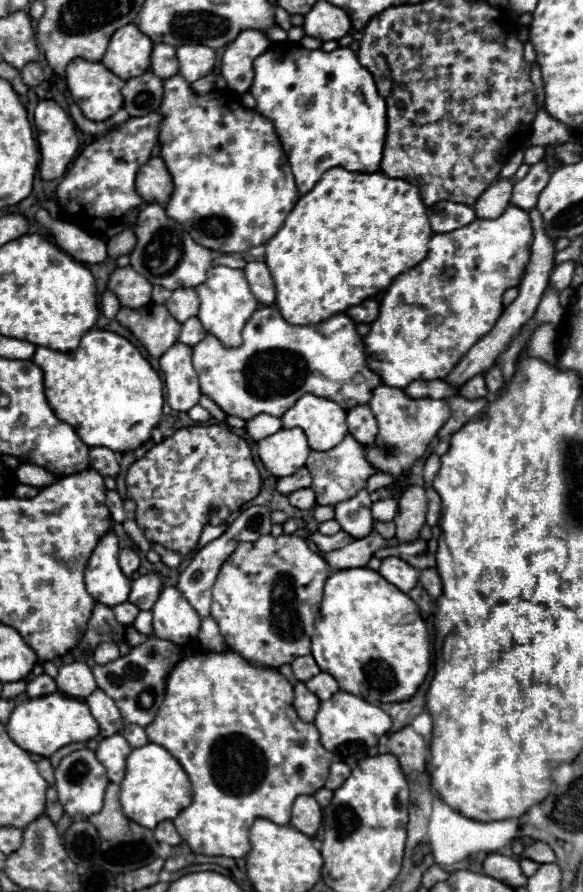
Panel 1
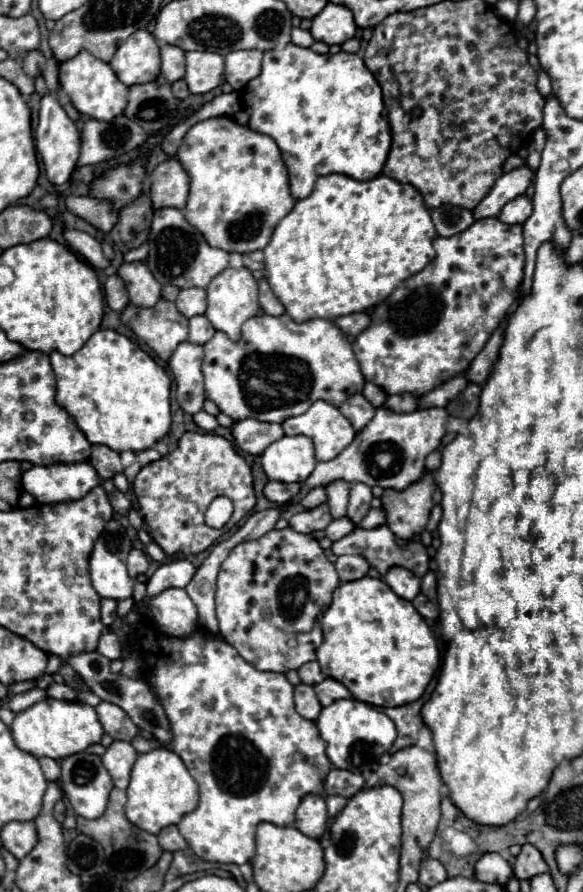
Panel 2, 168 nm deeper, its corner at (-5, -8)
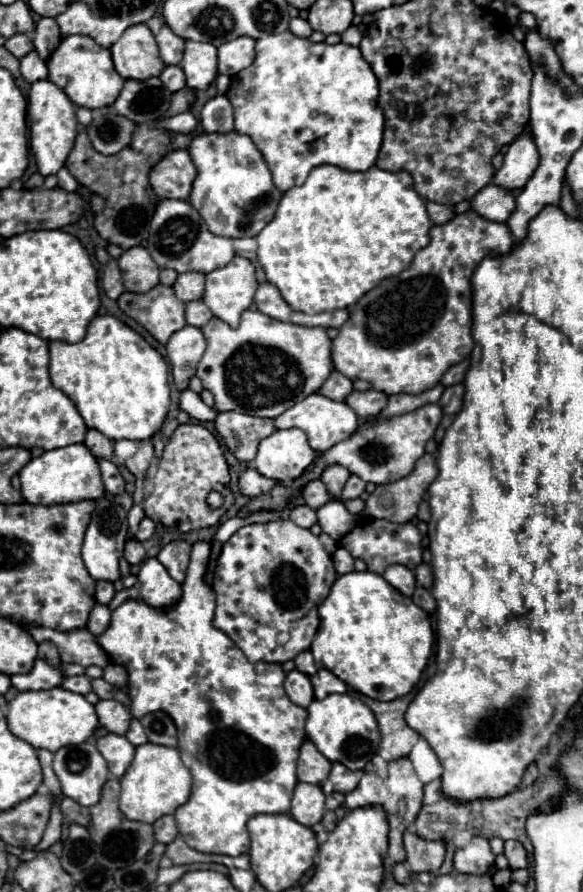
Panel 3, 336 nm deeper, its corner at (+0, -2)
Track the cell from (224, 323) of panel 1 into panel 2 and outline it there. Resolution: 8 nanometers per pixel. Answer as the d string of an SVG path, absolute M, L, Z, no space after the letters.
M226 268L224 272L220 272L212 282L210 282L210 290L206 288L208 292L208 310L206 310L206 318L210 320L210 324L224 332L232 342L238 342L240 336L242 336L242 324L256 316L260 306L258 306L258 286L256 286L256 280L252 278L250 270L248 268L240 268L240 270L234 270L234 268Z

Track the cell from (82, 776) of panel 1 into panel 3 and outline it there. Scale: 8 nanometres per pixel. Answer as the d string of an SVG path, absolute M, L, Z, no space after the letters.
M91 742L57 750L53 770L61 782L63 794L81 806L97 804L101 786L109 778L105 758L101 758L101 752Z

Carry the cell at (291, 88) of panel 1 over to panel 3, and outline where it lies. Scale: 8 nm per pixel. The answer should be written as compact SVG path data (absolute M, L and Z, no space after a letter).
M285 30L281 34L271 34L257 40L255 52L255 62L231 78L225 96L235 112L235 130L239 134L247 134L255 142L273 174L277 190L287 192L293 186L301 186L309 172L321 164L365 172L377 162L385 118L377 106L377 78L371 66L363 60L359 48L343 42L335 46L325 42L315 44Z

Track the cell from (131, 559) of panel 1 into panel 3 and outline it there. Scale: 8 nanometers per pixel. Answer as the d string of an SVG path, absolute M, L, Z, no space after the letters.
M129 540L125 544L125 554L123 556L129 564L141 564L145 560L145 550L143 550L139 540Z

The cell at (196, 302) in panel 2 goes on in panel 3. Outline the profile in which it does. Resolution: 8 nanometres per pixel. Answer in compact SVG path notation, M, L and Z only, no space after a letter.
M183 272L173 284L173 290L177 298L183 302L201 300L203 298L203 286L205 286L205 274L201 272Z

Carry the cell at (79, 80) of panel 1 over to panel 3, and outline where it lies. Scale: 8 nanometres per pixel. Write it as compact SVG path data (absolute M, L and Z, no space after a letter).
M81 34L63 38L59 42L59 46L53 50L53 54L49 56L47 68L49 68L47 80L61 86L61 90L69 96L69 100L73 104L91 108L91 110L111 106L117 100L117 96L123 88L123 82L125 82L113 66L111 52L103 46L97 46L97 42L93 38L81 36Z

